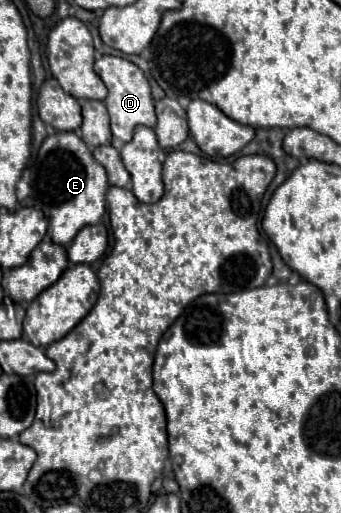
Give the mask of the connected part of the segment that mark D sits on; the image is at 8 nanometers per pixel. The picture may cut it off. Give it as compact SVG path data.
M101 56L95 60L95 72L99 78L105 82L109 94L105 98L107 112L111 116L111 132L115 138L129 142L133 136L135 126L155 126L155 108L153 108L153 98L151 98L151 88L143 72L129 60L119 58L119 56Z

